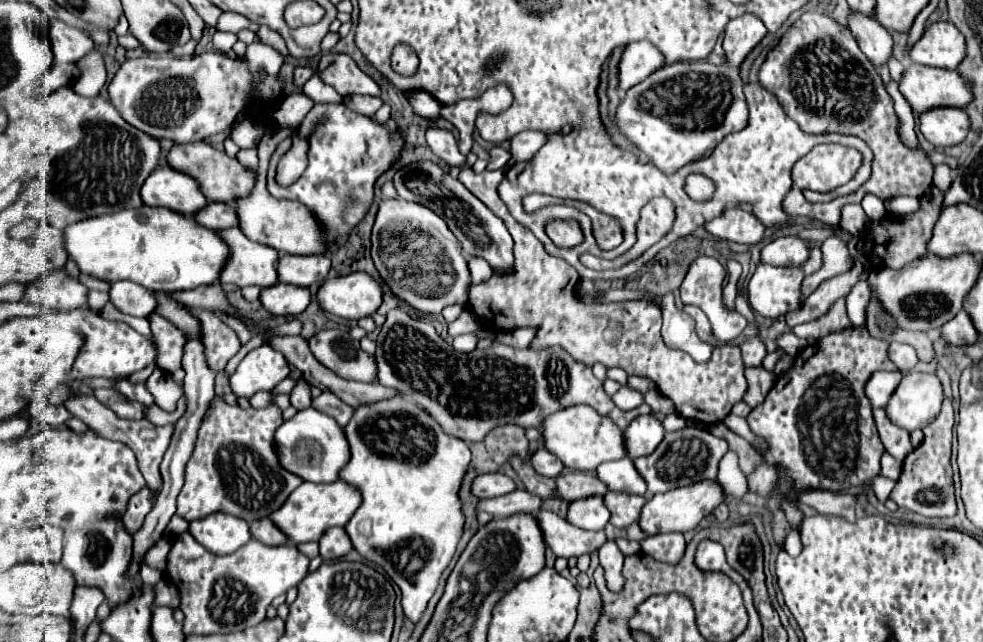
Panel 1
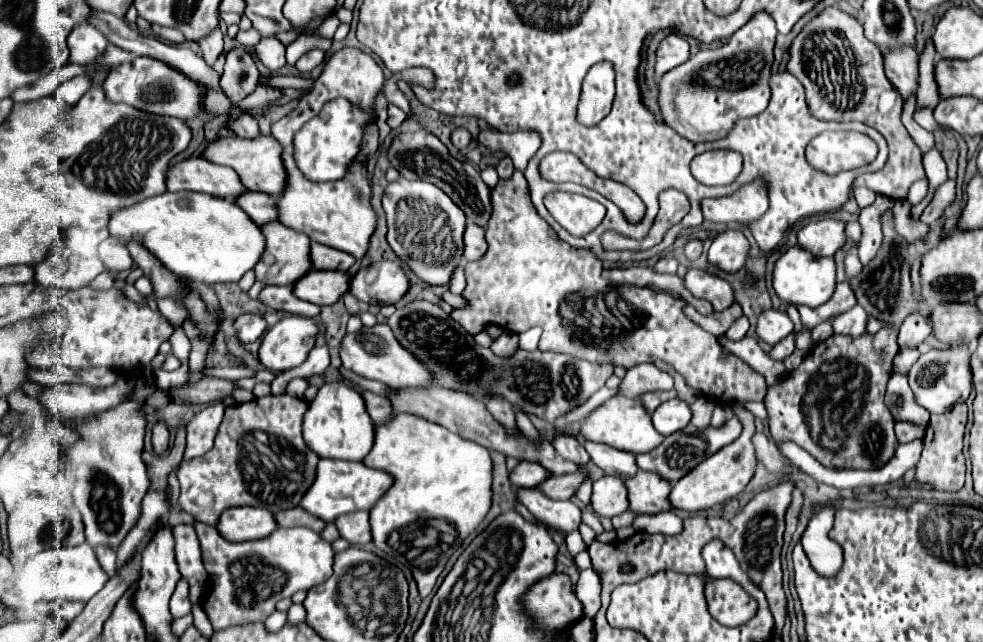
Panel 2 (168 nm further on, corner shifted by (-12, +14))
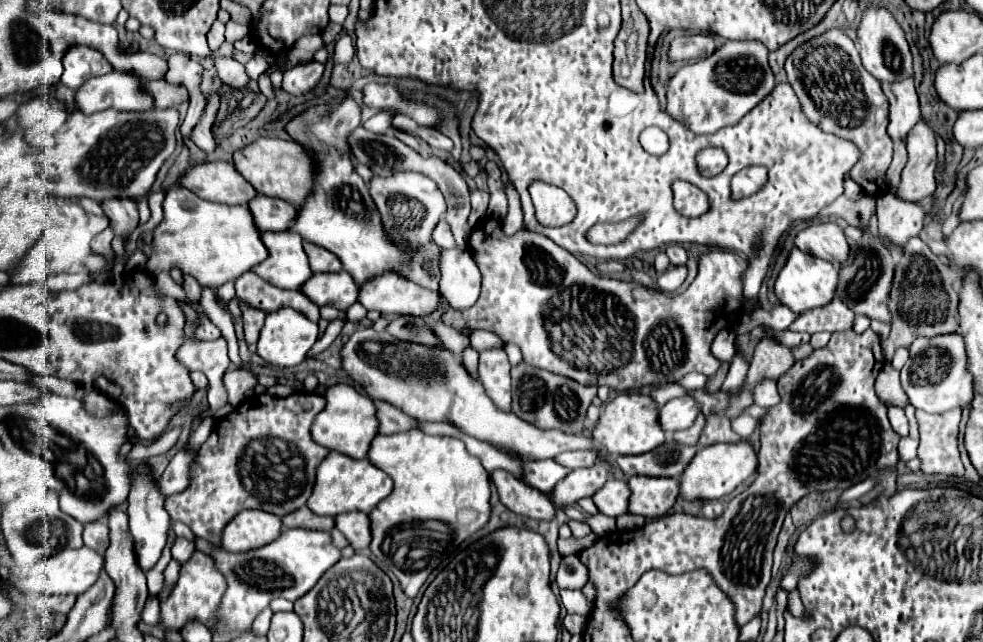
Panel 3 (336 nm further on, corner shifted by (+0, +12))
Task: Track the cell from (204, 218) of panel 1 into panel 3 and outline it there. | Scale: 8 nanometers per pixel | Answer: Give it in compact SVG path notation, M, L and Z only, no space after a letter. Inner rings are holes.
M255 196L251 202L247 202L249 212L253 214L255 226L265 232L283 232L291 226L291 220L297 216L297 208L281 198L271 196Z

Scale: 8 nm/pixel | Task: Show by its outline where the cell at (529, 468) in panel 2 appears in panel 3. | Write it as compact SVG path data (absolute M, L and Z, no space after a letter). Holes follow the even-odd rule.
M537 460L523 464L525 484L537 488L539 492L551 492L555 482L559 482L559 478L565 478L565 474L569 472L571 470L559 466L555 460Z

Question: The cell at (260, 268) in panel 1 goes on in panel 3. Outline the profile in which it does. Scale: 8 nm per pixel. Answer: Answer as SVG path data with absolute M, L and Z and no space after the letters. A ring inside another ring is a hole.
M263 232L263 244L269 250L269 258L253 266L253 272L277 288L299 290L303 282L313 274L303 250L303 238L295 232Z

